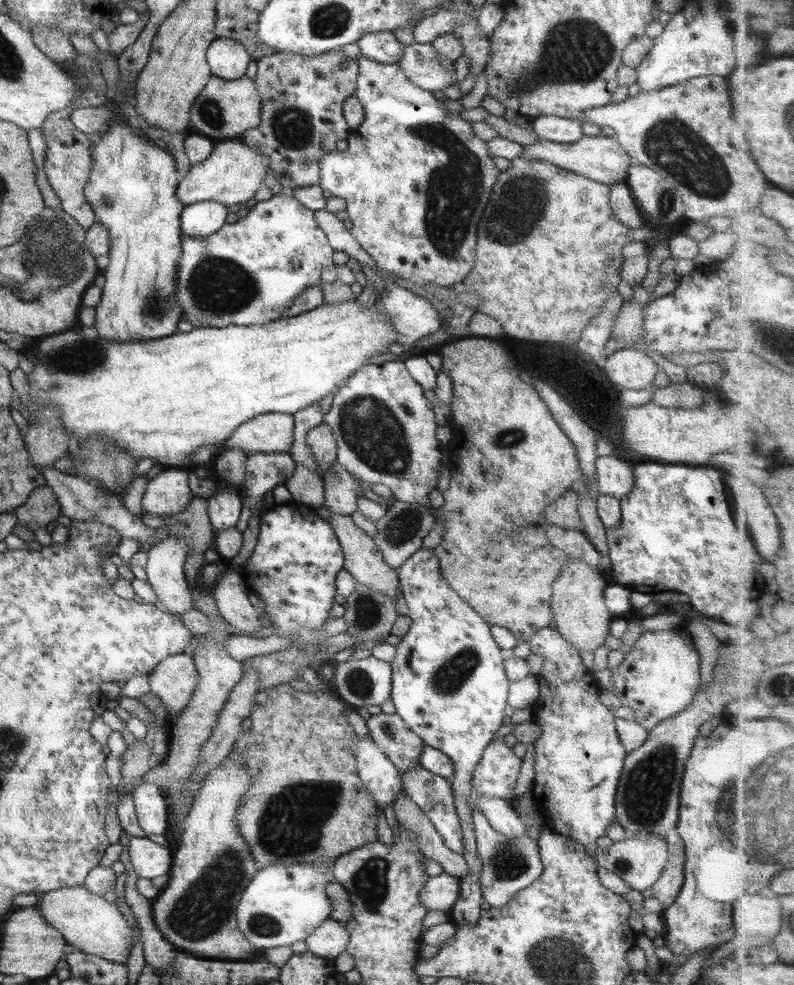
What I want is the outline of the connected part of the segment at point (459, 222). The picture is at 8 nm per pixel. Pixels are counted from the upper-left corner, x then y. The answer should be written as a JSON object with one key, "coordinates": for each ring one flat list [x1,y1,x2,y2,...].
{"coordinates":[[360,55,358,58,359,73,357,78,355,97,362,103,365,110,365,117,362,124,357,129,353,129,346,138,346,150,328,152,320,158,320,182,318,186,324,191,328,190,332,197,342,198,347,200,346,212,350,215,352,221,351,234,354,239,360,244,360,247,369,254,376,262,376,265,381,269,377,271,380,279,367,280,367,284,363,289,362,294,358,297,362,308,370,308,374,304,378,293,388,285,395,285,395,278,386,278,382,275,389,274,394,277,400,277,404,280,406,286,414,294,418,296,430,297,434,287,458,286,462,284,465,277,471,272,476,259,476,242,477,242,477,226,480,223,482,214,490,199,494,183,497,181,500,170,496,166,490,152,488,152,488,144,482,138,478,138,474,134,472,123,464,120,460,113,452,112,445,108,441,100,435,98,432,92,424,90,416,86,414,82,410,82,404,72,399,68,398,64,390,64,385,66]]}

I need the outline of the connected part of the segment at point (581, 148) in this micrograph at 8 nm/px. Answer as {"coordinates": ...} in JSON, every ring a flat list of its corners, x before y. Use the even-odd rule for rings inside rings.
{"coordinates":[[582,136,578,142,572,144,558,144,558,142,550,142,548,140,538,139,532,145,523,146,524,158,528,160,544,160,550,162,558,168,564,168,568,172,580,174,594,182,601,182,602,184,609,185,616,182,621,182,626,178,628,167,634,163,630,154,620,146,620,142,616,138,604,136]]}

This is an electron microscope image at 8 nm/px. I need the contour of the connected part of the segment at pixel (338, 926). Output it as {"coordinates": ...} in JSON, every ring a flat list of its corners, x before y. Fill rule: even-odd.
{"coordinates":[[330,918,320,923,305,940,308,951,322,959,335,959,344,953,350,942,350,932,342,922]]}

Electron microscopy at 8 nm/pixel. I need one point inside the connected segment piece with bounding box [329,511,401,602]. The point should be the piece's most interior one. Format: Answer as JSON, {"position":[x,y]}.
{"position":[363,560]}

